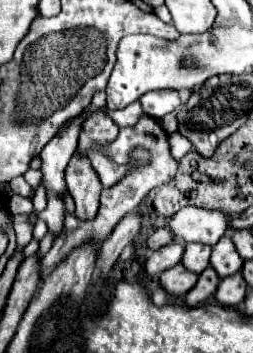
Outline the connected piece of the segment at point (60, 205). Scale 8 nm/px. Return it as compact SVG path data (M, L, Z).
M75 118L67 130L57 132L47 146L41 150L41 172L43 172L43 186L47 190L47 208L39 214L41 220L45 220L49 232L53 238L59 236L59 224L63 224L65 212L65 200L67 184L65 184L65 168L71 156L77 150L77 138L81 130L81 118Z

